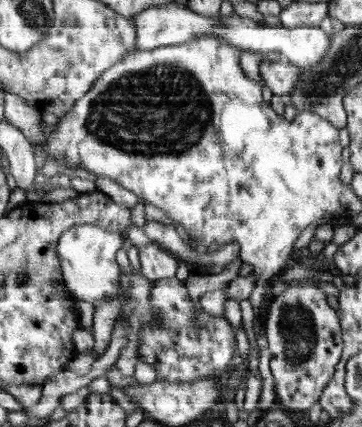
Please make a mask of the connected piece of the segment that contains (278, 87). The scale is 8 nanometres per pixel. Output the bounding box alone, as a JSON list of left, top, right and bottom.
[259,57,299,95]

